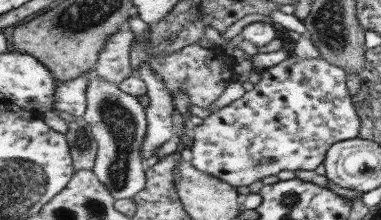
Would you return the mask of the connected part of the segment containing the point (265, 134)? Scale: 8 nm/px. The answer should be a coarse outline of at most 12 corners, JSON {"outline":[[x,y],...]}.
{"outline":[[290,55],[193,128],[237,187],[360,134],[348,74]]}

